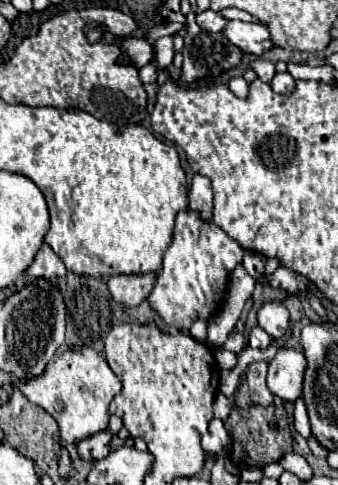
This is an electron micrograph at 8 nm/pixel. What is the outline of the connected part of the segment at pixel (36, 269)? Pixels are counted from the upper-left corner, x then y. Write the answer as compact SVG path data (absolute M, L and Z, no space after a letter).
M43 244L43 246L39 248L39 252L35 254L35 260L31 262L31 266L29 266L25 272L29 272L29 276L35 276L35 278L45 276L45 278L49 278L49 280L61 278L61 276L67 274L67 270L65 270L61 258L59 258L47 244Z

